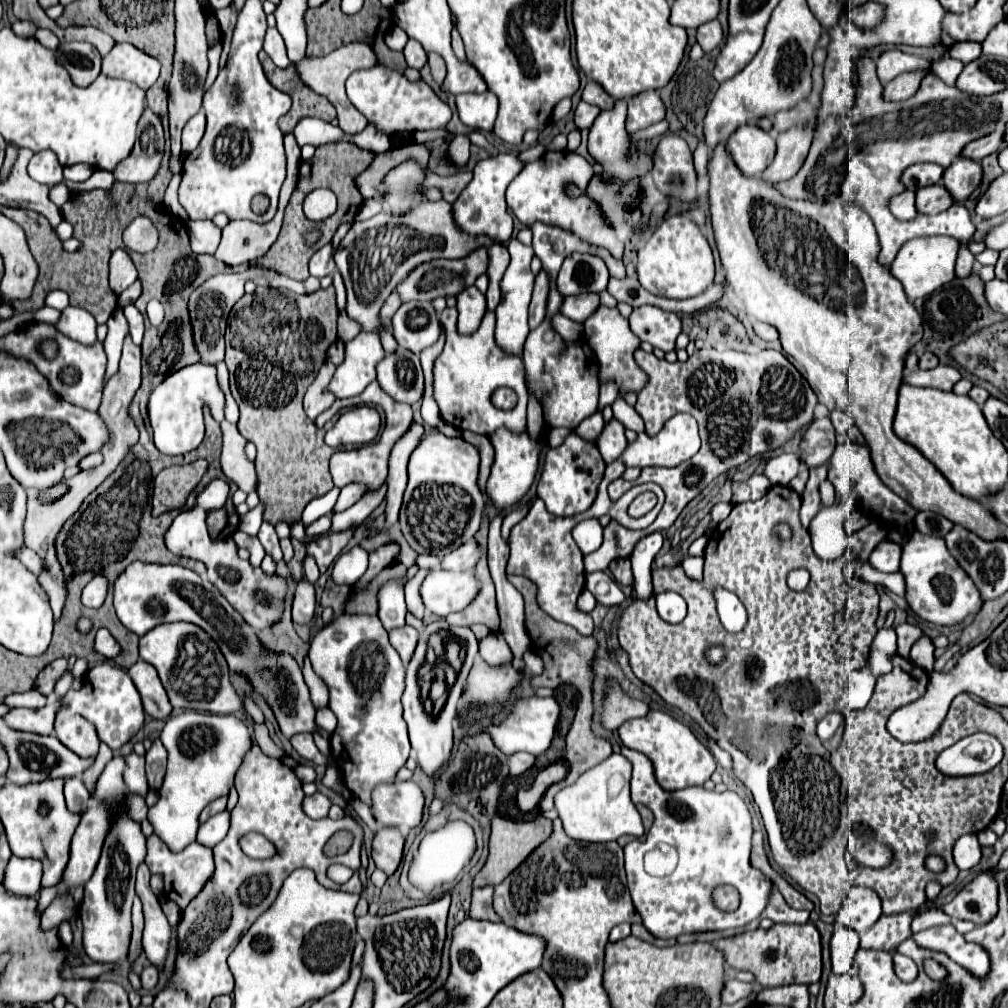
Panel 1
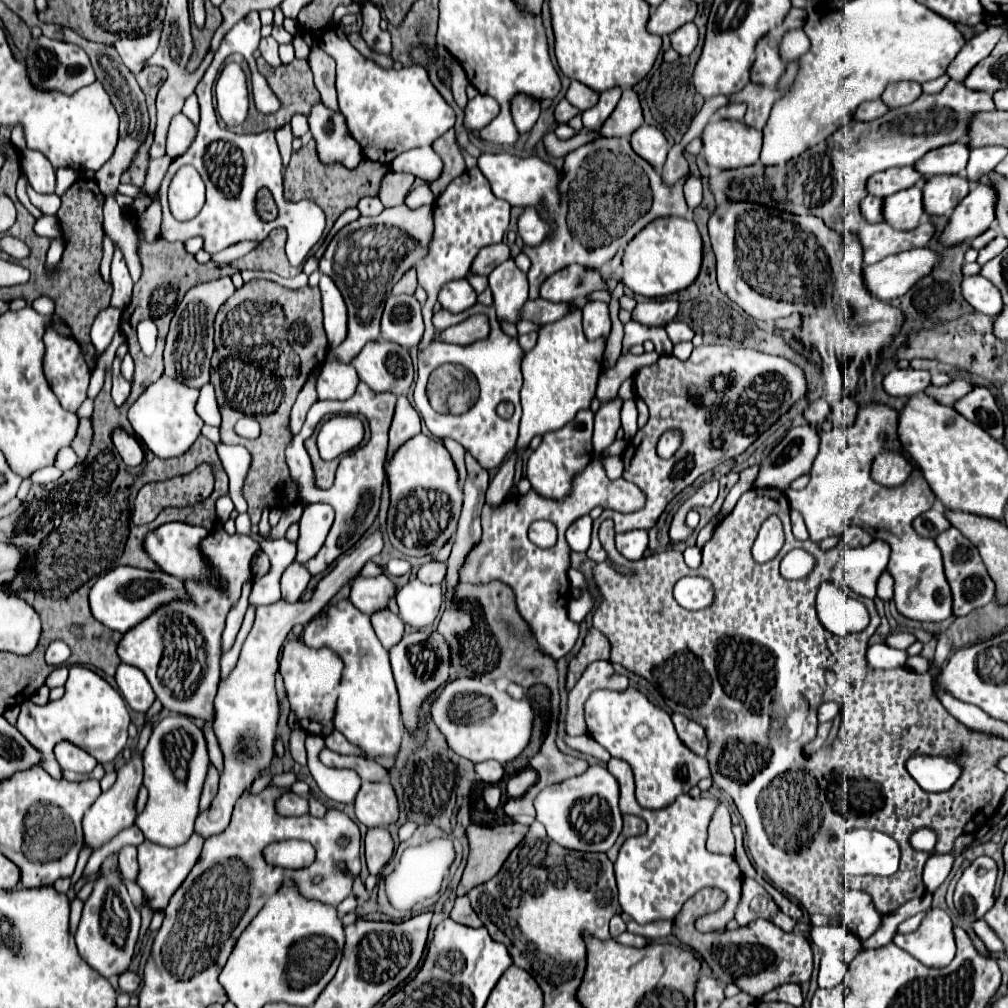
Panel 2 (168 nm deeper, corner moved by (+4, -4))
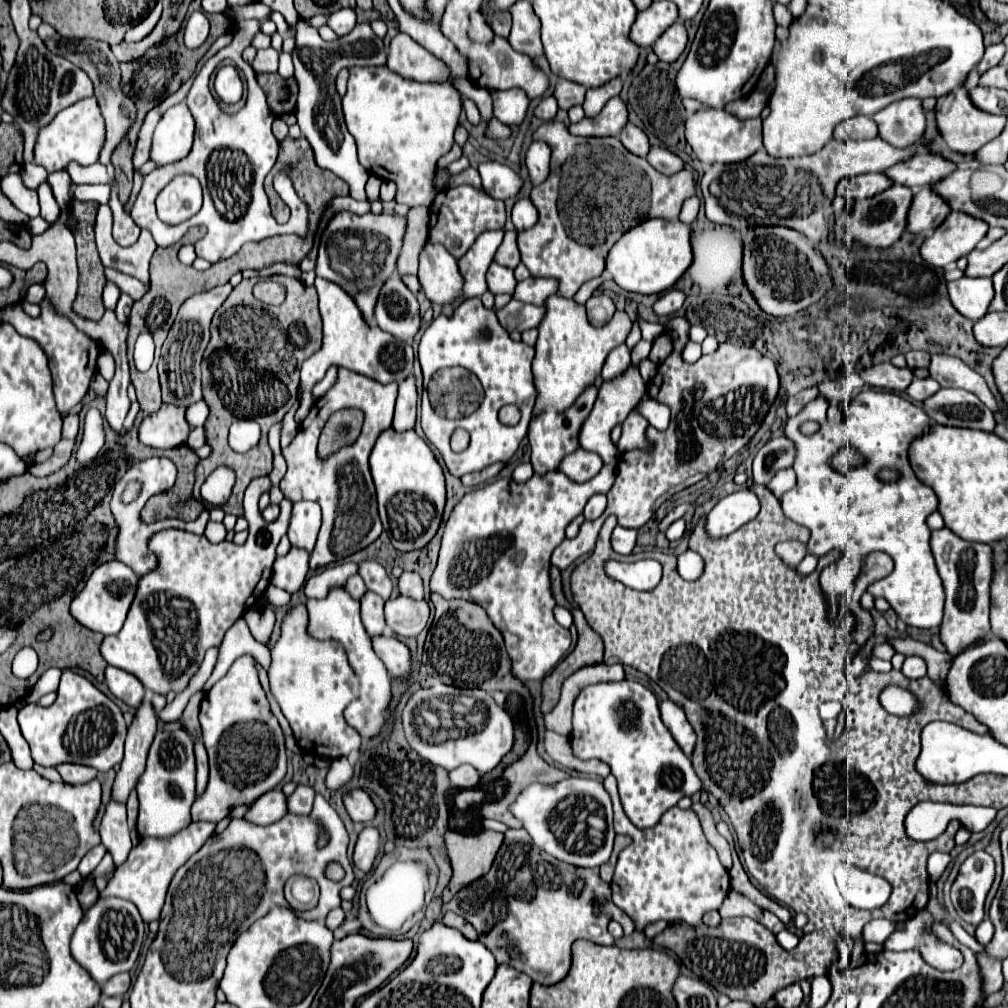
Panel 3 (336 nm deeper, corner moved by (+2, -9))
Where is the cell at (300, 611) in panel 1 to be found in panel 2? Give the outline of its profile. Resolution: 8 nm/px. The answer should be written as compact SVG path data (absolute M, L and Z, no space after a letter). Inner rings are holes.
M294 560L294 562L284 570L282 580L280 580L282 598L284 598L286 602L298 602L298 598L302 596L302 592L304 592L306 586L308 586L308 580L310 580L308 568Z

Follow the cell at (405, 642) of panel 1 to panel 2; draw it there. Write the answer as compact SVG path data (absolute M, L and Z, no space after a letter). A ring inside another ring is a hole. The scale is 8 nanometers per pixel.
M388 608L376 610L370 616L370 622L372 622L372 628L374 628L374 632L384 648L392 648L404 636L404 622Z

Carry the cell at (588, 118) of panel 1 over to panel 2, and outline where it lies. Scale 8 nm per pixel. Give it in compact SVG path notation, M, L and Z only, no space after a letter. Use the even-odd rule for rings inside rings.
M564 98L554 106L554 118L556 118L556 122L560 122L560 124L566 124L572 116L576 116L578 114L578 108L574 108L574 106L570 106Z

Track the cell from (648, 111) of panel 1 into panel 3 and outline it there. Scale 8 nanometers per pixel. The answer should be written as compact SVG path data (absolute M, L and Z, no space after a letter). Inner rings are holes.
M612 97L604 107L604 111L596 115L596 119L584 117L580 123L570 125L568 131L580 137L608 137L608 135L620 135L626 125L628 125L626 103L620 97Z

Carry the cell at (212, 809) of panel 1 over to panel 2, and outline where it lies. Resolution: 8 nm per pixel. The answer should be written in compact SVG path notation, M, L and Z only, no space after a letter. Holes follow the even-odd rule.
M210 764L210 770L206 774L206 782L202 788L202 796L200 796L200 810L206 810L210 806L216 792L218 792L218 770Z

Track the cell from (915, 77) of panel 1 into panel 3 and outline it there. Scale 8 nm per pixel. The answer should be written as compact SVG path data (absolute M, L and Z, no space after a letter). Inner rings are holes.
M852 117L844 123L840 123L840 127L836 127L836 139L848 141L848 139L872 139L878 135L878 127L876 121L872 117Z

